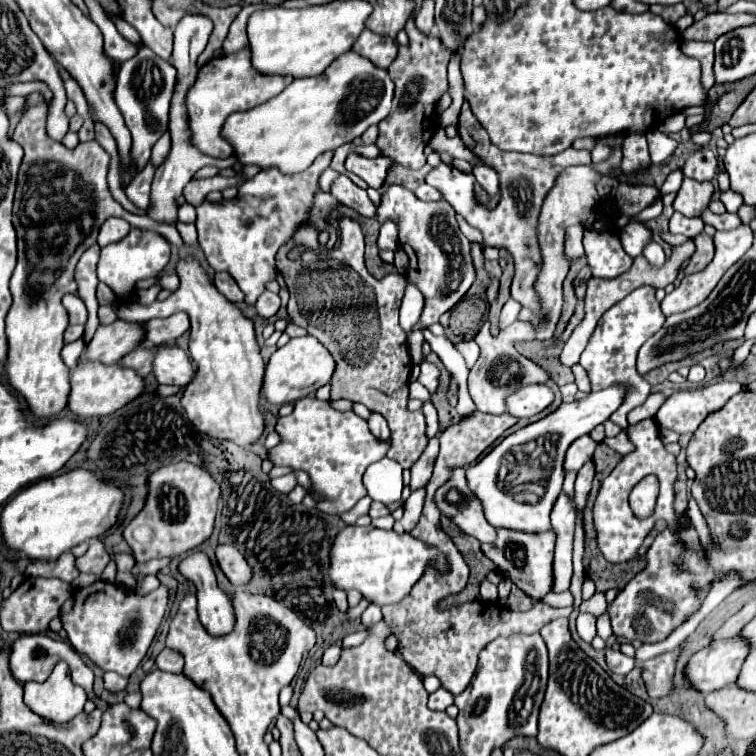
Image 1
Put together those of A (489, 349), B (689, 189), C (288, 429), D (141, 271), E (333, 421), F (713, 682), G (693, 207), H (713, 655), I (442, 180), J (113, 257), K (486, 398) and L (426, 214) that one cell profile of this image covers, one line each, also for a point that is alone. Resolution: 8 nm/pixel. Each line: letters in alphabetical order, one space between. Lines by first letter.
A K
B G
C E
D J
F H
I
L

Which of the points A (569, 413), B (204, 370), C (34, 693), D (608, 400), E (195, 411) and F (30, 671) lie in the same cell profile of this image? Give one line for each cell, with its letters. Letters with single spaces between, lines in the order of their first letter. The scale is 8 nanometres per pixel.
A D
B E
C
F

